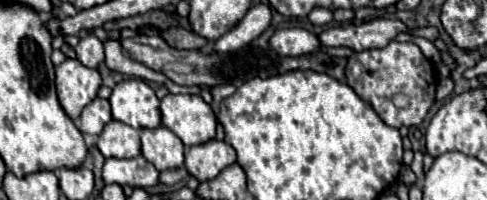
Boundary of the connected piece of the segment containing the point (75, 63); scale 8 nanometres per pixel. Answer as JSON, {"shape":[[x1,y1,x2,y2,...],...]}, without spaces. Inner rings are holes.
{"shape":[[66,59,56,67,58,101,70,119,78,119,82,109,96,97,102,77,96,69,84,67,78,59]]}

